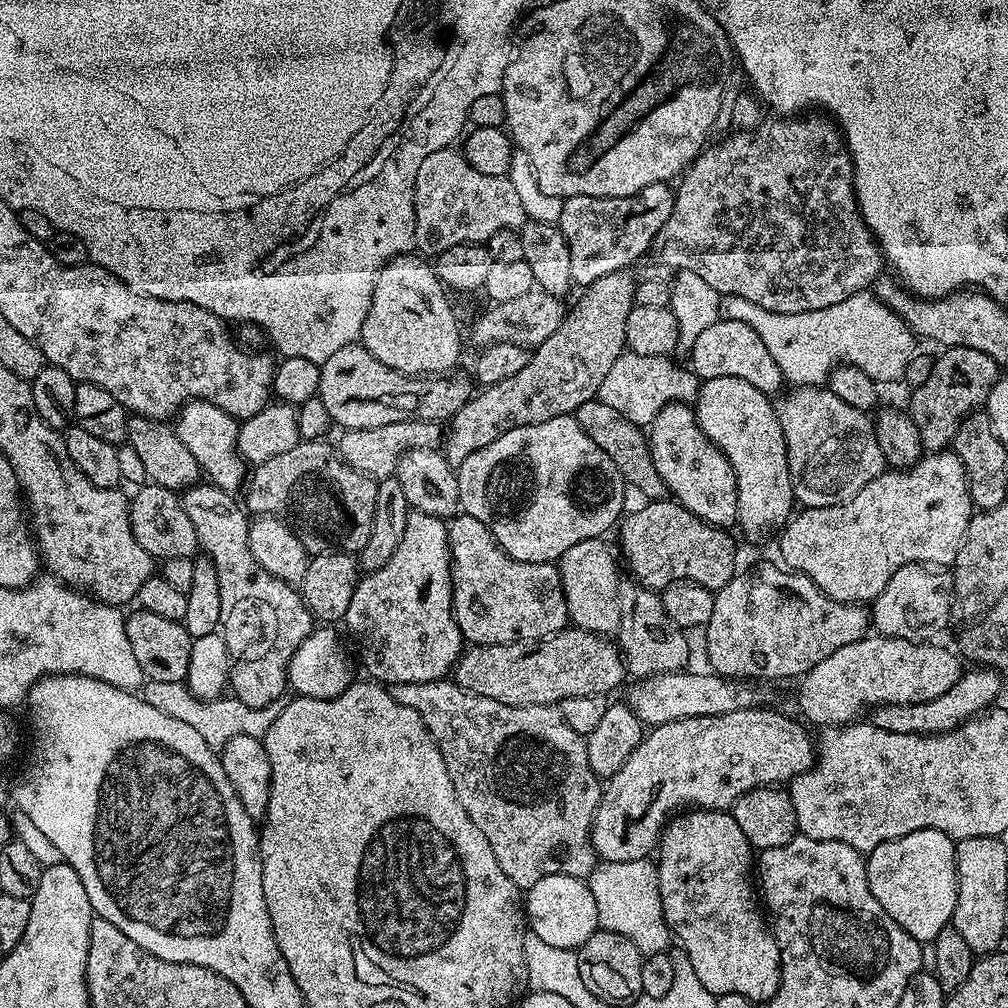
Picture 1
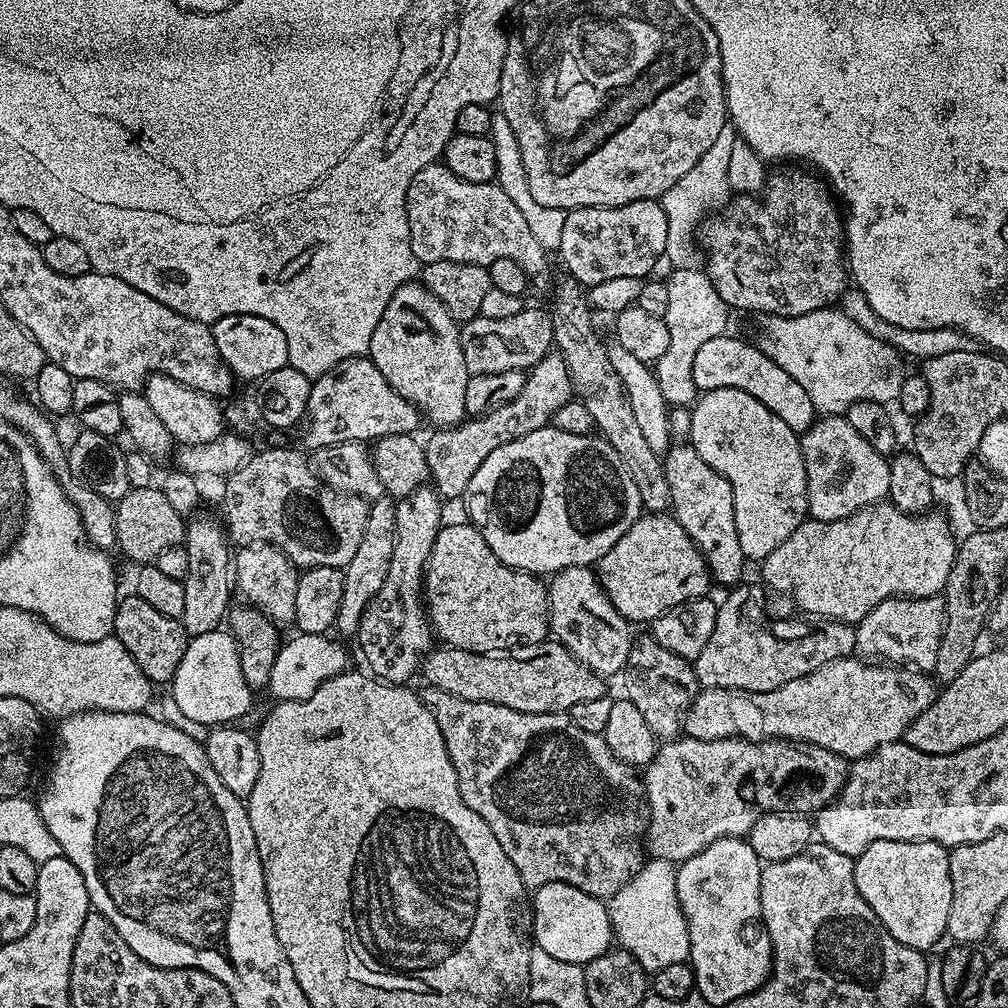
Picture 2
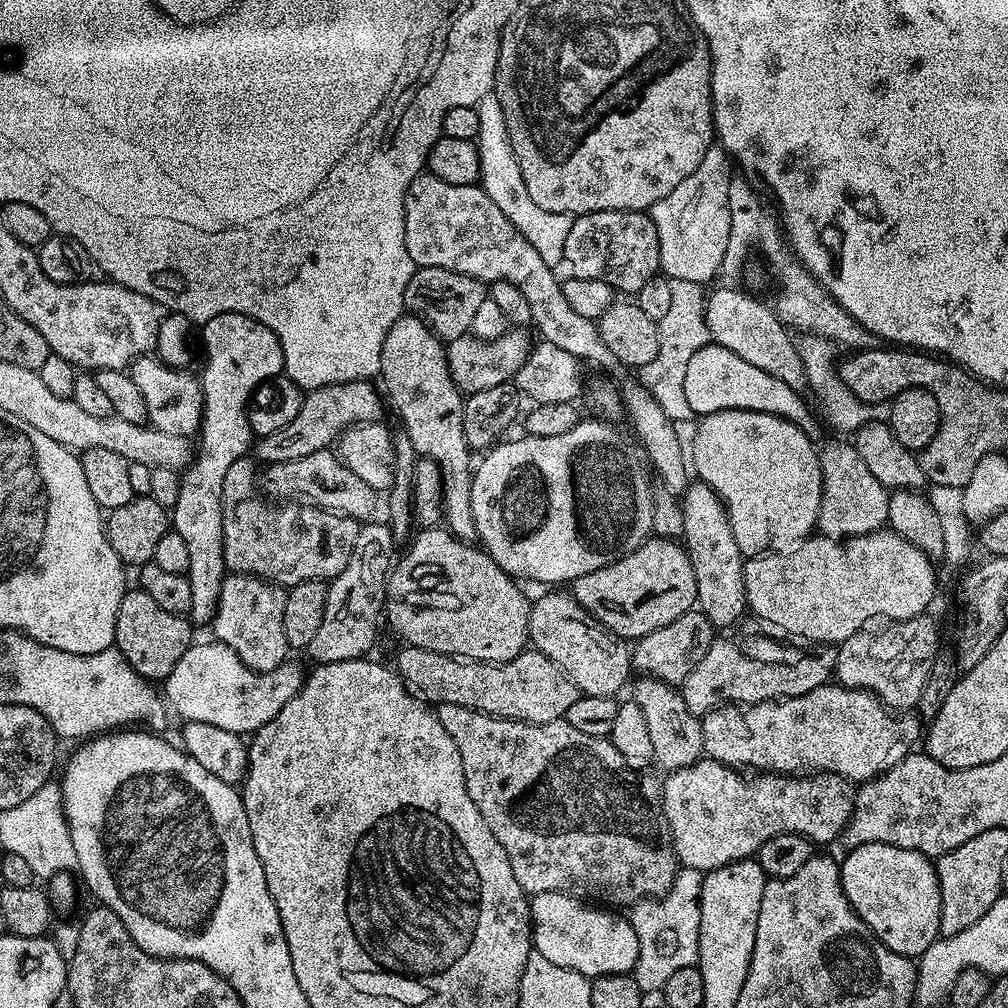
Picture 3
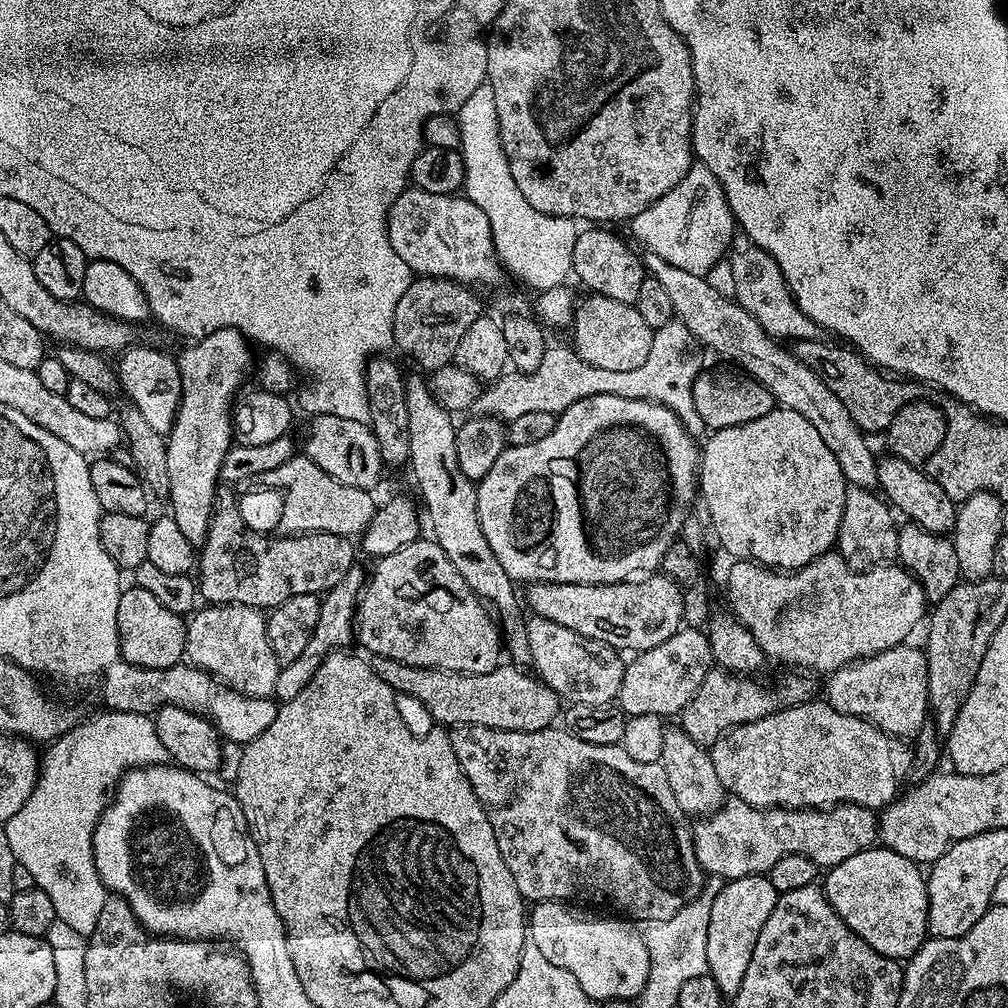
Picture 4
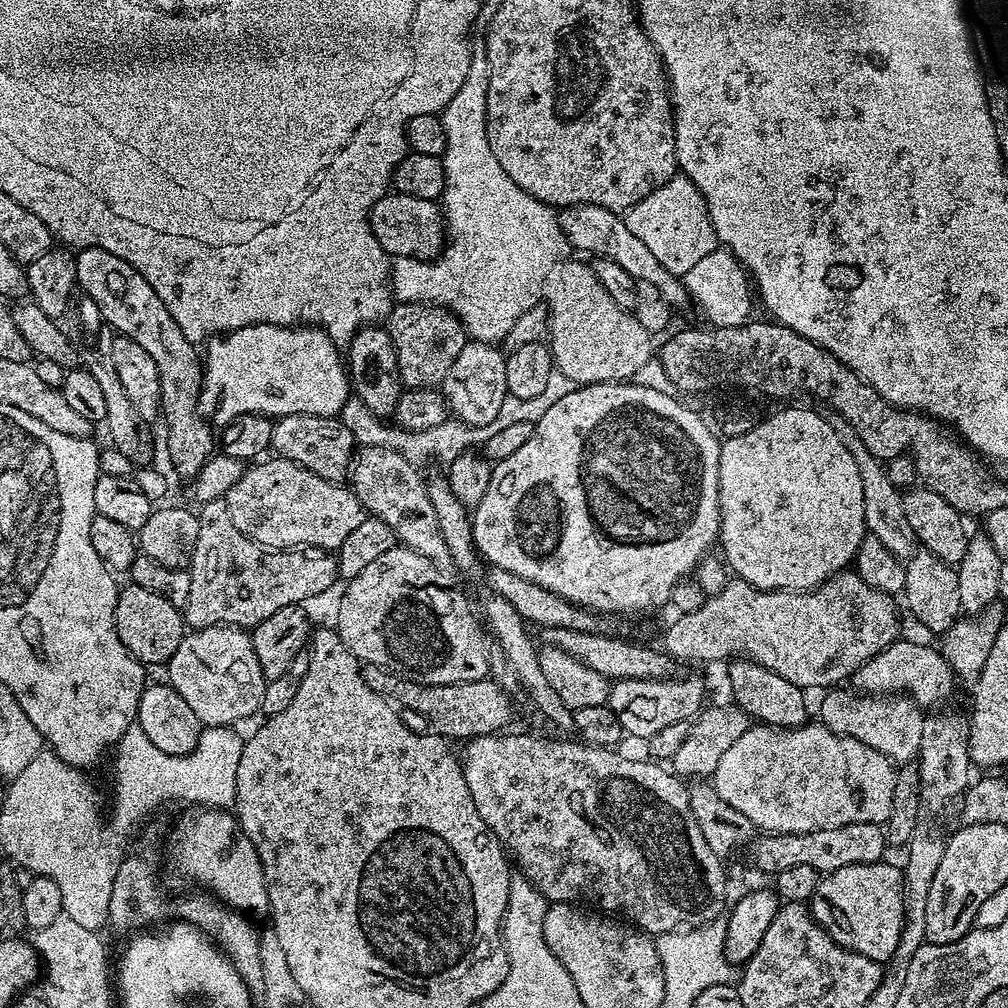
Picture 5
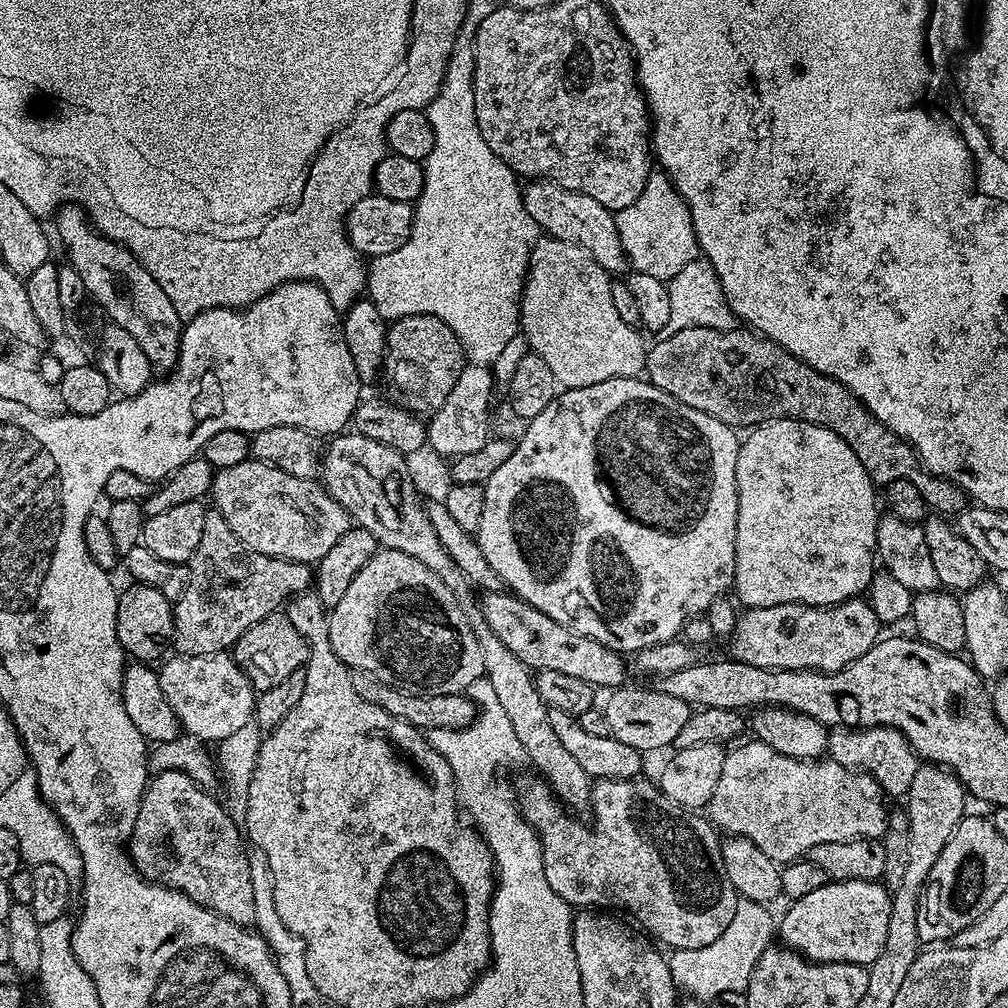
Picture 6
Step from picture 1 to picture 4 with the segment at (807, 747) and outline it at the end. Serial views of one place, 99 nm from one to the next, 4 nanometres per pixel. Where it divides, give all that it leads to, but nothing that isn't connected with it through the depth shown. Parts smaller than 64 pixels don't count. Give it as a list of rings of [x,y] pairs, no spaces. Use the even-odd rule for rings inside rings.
[[[728,798],[719,810],[710,816],[697,819],[692,824],[692,837],[694,838],[694,852],[701,869],[709,877],[721,876],[719,879],[727,882],[747,876],[765,875],[770,870],[770,866],[774,866],[778,858],[786,858],[786,854],[802,854],[821,869],[833,868],[838,862],[846,862],[846,858],[851,858],[853,854],[858,854],[877,843],[878,816],[873,809],[863,808],[857,804],[834,804],[827,810],[819,808],[762,809],[750,806],[745,800]]]

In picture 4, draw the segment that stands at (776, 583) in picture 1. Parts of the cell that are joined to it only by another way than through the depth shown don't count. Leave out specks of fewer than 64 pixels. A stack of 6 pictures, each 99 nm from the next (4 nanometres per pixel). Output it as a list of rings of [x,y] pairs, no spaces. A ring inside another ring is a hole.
[[[713,670],[706,674],[702,686],[694,694],[692,701],[679,713],[678,724],[694,742],[701,746],[711,746],[728,731],[739,724],[749,724],[758,718],[766,718],[780,712],[783,708],[793,708],[799,704],[807,704],[818,692],[818,680],[812,674],[796,674],[781,688],[767,688],[759,684],[756,678],[744,674]]]

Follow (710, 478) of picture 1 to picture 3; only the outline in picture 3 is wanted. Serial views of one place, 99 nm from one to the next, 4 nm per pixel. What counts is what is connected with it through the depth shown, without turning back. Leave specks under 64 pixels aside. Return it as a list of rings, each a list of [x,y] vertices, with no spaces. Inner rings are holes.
[[[703,482],[689,483],[682,493],[680,508],[685,523],[682,544],[694,566],[699,611],[706,614],[713,629],[728,628],[746,616],[748,602],[744,593],[746,557],[738,550],[738,542],[734,542],[734,530],[730,530],[728,511],[724,509],[718,493]]]

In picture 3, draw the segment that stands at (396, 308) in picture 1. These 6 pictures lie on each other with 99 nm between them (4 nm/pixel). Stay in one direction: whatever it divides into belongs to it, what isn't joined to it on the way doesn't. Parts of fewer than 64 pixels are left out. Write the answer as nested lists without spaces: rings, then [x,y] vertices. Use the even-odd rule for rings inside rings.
[[[411,314],[400,316],[398,322],[394,322],[394,326],[390,326],[390,334],[386,336],[386,342],[382,344],[379,379],[384,380],[385,386],[388,387],[389,397],[387,396],[387,399],[390,404],[390,399],[392,399],[397,414],[404,419],[402,430],[408,435],[410,442],[414,442],[414,450],[421,457],[433,460],[436,467],[440,469],[440,481],[444,491],[443,523],[448,531],[459,540],[475,541],[477,534],[474,526],[474,510],[470,510],[474,460],[471,460],[473,457],[470,455],[470,449],[462,430],[465,397],[450,378],[445,341],[439,340],[416,316]]]

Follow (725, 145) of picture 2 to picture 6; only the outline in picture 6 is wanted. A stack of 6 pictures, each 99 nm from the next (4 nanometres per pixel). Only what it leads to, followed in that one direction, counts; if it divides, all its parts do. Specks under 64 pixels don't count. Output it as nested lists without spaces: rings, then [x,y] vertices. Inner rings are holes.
[[[663,171],[649,175],[642,194],[630,206],[615,213],[615,226],[629,265],[635,271],[649,274],[664,283],[676,276],[688,262],[699,257],[699,244],[689,208]]]

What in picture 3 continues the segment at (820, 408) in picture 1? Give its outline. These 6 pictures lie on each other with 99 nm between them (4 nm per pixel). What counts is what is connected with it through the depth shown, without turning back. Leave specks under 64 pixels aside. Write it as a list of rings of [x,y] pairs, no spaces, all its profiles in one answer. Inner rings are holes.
[[[851,443],[826,445],[820,452],[820,469],[822,470],[822,502],[816,519],[819,535],[843,542],[851,536],[865,536],[871,532],[881,531],[887,525],[889,489],[884,488],[882,482],[874,478],[874,474],[870,474],[870,469],[867,468],[866,462],[862,462],[855,446]]]

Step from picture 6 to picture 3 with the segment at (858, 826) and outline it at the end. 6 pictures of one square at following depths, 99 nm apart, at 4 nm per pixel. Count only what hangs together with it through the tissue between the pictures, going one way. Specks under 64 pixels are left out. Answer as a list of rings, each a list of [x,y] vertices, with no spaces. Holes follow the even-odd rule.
[[[829,682],[810,690],[810,694],[785,696],[783,700],[767,700],[744,707],[715,708],[702,720],[704,756],[737,770],[753,768],[756,774],[833,772],[853,782],[873,780],[902,762],[906,750],[913,747],[911,744],[915,742],[916,735],[918,740],[922,732],[921,721],[915,715],[901,715],[904,716],[901,720],[895,720],[892,716],[895,715],[872,693],[864,692],[861,688],[845,688],[839,682]]]

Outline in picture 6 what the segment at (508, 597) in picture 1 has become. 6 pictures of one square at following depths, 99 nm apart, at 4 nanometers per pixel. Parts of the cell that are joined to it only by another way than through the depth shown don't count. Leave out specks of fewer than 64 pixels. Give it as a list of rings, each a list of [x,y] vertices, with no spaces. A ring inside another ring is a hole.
[[[381,547],[373,551],[370,562],[343,588],[344,593],[337,598],[336,605],[331,605],[328,625],[334,652],[350,670],[366,670],[366,674],[374,674],[374,678],[382,678],[382,682],[390,686],[420,692],[423,696],[464,694],[475,680],[484,676],[482,646],[478,646],[478,638],[474,638],[474,630],[470,630],[470,622],[466,622],[466,614],[462,614],[462,606],[458,606],[458,598],[454,598],[446,582],[426,570],[418,558]]]

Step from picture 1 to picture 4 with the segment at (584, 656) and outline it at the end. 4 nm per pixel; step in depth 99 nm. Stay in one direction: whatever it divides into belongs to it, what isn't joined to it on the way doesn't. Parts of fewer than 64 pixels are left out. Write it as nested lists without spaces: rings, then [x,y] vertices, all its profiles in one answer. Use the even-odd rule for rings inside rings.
[[[372,656],[374,674],[396,689],[401,697],[417,700],[440,726],[486,726],[498,730],[537,732],[553,727],[562,712],[562,701],[539,676],[512,662],[486,674],[469,676],[462,672],[444,672],[440,668],[419,668],[394,662],[394,658]]]

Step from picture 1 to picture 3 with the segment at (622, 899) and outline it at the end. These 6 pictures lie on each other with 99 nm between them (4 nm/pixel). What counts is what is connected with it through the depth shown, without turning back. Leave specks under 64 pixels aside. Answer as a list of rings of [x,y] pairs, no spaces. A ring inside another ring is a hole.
[[[681,867],[676,873],[672,889],[659,898],[645,898],[631,905],[630,919],[634,934],[638,934],[638,962],[634,975],[641,993],[659,993],[677,970],[693,967],[698,961],[700,933],[700,895],[705,873]]]

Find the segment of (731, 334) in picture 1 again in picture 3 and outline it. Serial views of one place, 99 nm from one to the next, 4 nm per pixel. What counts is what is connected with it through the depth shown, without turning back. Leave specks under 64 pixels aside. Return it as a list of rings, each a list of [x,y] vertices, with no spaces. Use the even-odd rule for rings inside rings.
[[[708,343],[697,350],[687,365],[683,389],[686,392],[687,401],[690,402],[690,410],[697,417],[703,418],[718,410],[754,410],[762,414],[774,414],[786,418],[797,424],[808,436],[819,437],[820,424],[812,417],[807,402],[800,397],[801,393],[797,389],[786,386],[786,382],[774,378],[774,374],[766,374],[766,370],[758,370],[758,366],[745,362],[743,358],[738,358],[738,354],[734,354],[734,350],[726,350],[726,346],[721,344]]]

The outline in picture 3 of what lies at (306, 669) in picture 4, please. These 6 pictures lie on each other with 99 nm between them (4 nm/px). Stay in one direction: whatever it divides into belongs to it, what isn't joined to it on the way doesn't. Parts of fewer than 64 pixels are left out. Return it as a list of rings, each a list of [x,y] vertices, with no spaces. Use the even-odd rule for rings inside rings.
[[[376,522],[360,524],[358,538],[350,554],[350,562],[346,562],[346,570],[342,570],[342,574],[338,574],[327,585],[326,610],[322,610],[322,623],[318,625],[318,634],[314,634],[313,640],[306,645],[306,652],[313,665],[358,660],[367,657],[371,653],[368,651],[376,644],[376,627],[382,624],[384,593],[388,590],[388,573],[394,563],[394,555],[392,556],[394,537],[387,523],[372,523]]]

